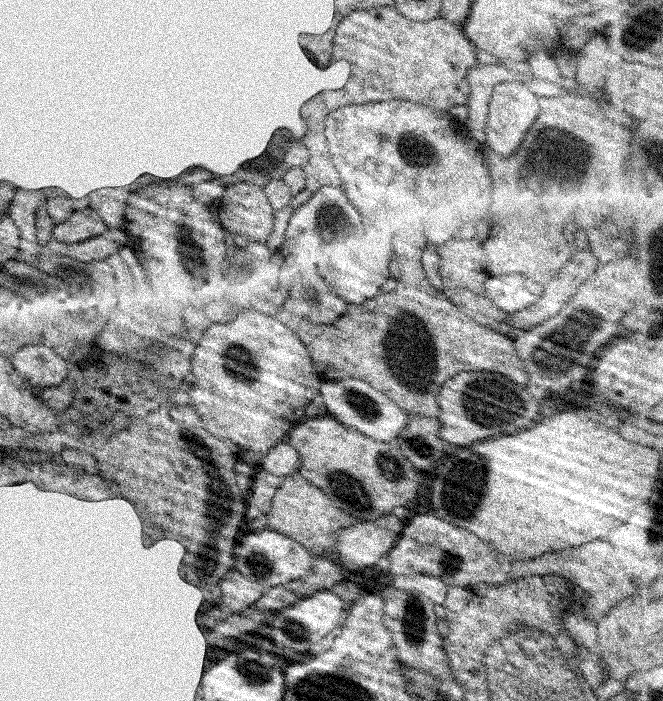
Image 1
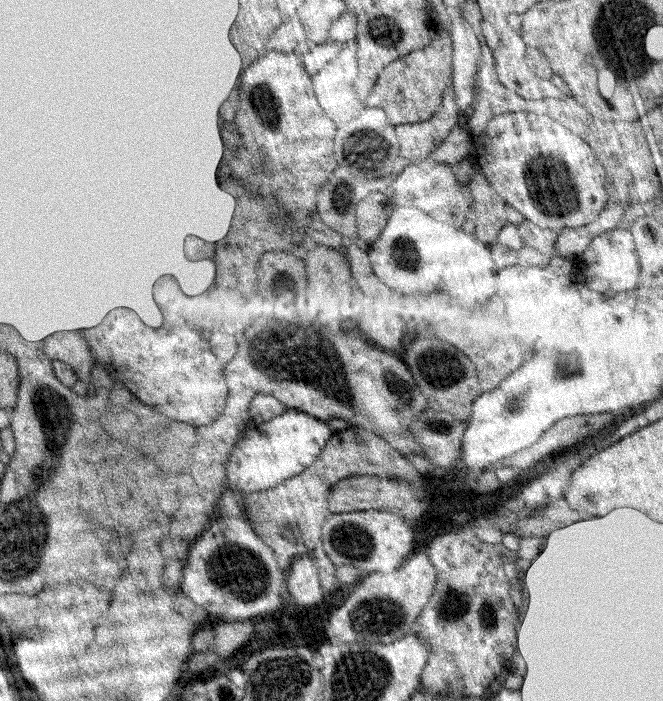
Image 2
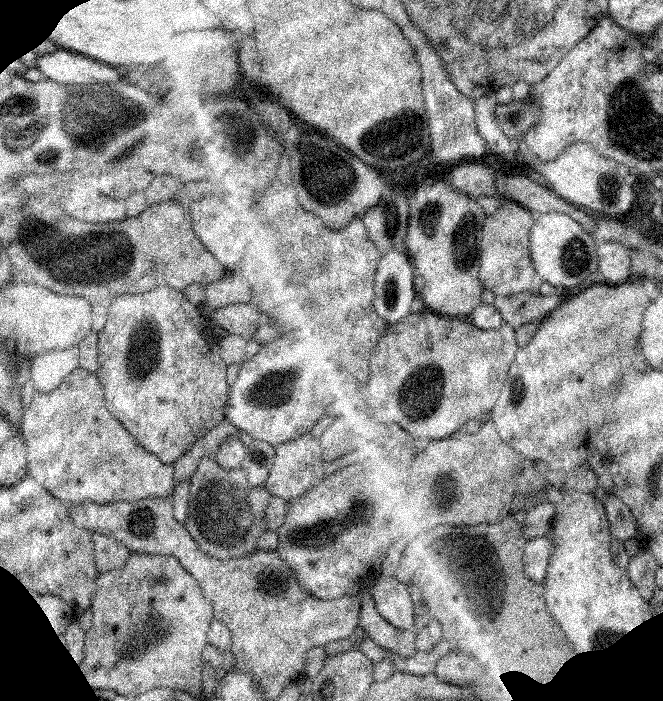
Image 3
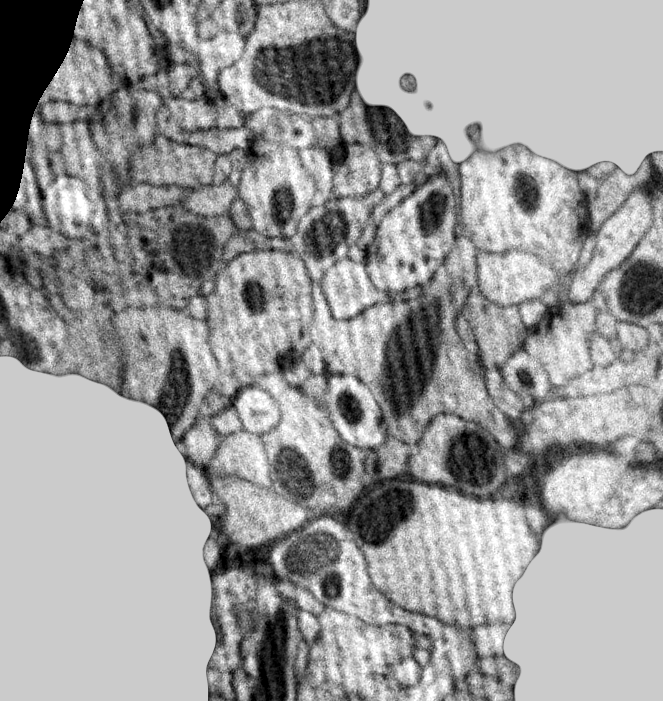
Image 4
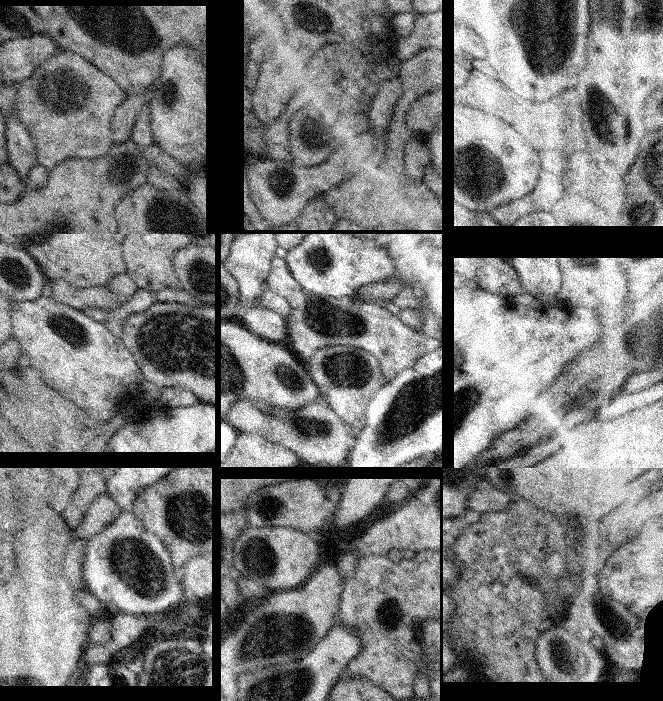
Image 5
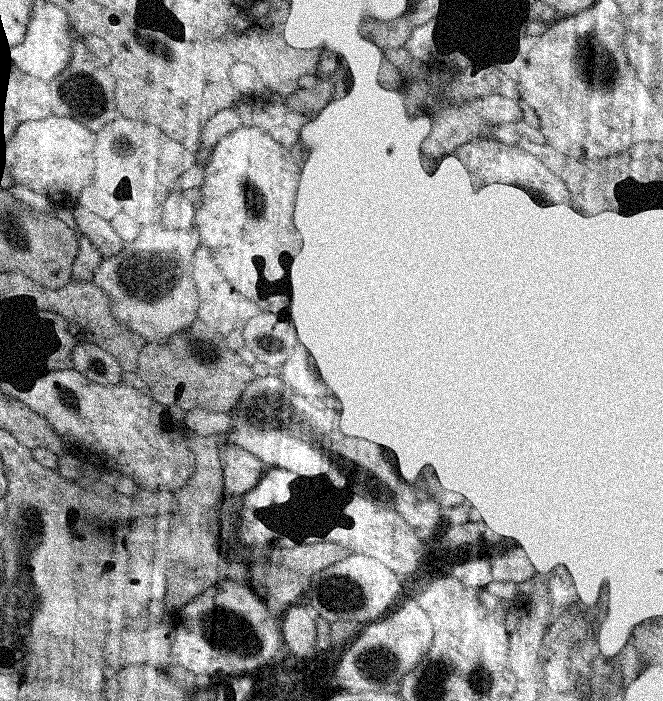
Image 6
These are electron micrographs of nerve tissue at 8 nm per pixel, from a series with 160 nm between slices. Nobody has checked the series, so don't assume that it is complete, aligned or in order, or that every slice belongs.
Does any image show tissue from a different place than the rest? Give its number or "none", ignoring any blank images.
none

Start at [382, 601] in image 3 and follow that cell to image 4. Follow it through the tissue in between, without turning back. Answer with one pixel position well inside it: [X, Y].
[191, 117]

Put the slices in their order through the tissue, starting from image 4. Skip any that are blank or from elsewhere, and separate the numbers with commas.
4, 1, 3, 6, 2, 5

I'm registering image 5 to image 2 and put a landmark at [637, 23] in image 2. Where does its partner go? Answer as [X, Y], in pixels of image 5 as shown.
[551, 0]

